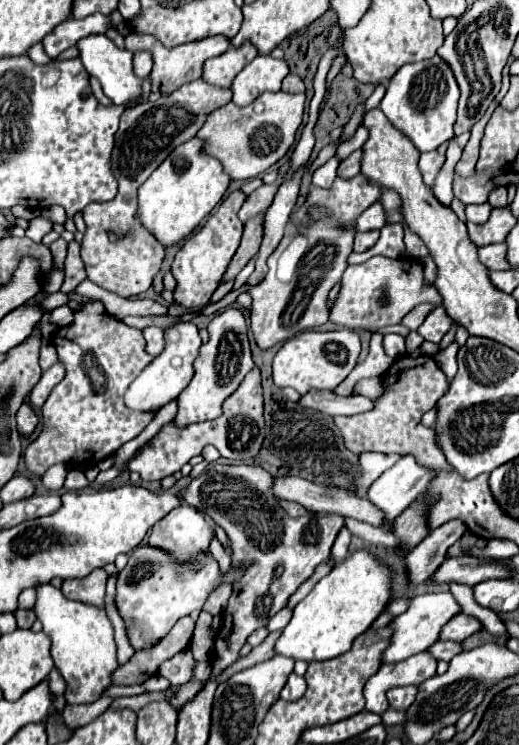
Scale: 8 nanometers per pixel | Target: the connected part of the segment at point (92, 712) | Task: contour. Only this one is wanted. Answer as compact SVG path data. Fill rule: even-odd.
M101 697L101 699L93 701L93 703L83 703L83 705L65 705L65 709L63 709L65 721L69 723L69 727L79 729L81 725L91 723L97 715L101 715L101 713L109 707L109 701L111 701L111 697Z

